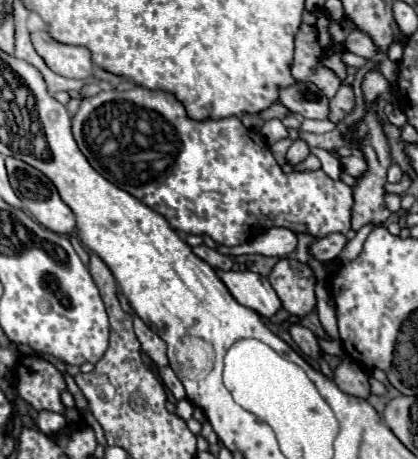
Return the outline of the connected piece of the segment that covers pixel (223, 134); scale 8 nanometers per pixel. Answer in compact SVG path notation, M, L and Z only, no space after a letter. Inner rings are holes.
M133 87L129 91L101 91L93 97L85 97L81 101L81 107L77 111L77 115L73 117L73 135L75 141L79 145L79 149L83 151L83 155L89 159L91 167L95 171L99 171L107 181L111 181L113 185L117 185L119 189L125 189L127 193L131 193L133 197L137 197L141 203L145 203L147 207L151 207L153 211L161 213L167 223L179 231L179 233L187 233L187 235L209 235L215 243L225 245L225 247L235 247L247 241L247 233L253 233L257 229L267 229L267 227L285 227L291 229L293 233L309 233L311 237L327 237L329 233L347 233L351 229L351 209L353 209L353 191L349 185L345 183L335 183L331 181L331 177L327 177L321 169L319 171L291 171L291 175L283 173L283 169L279 167L279 163L275 161L267 141L263 139L263 135L259 135L257 131L247 129L237 117L229 117L229 119L221 119L221 121L193 121L185 115L183 105L169 93L163 91L147 91L143 87Z

